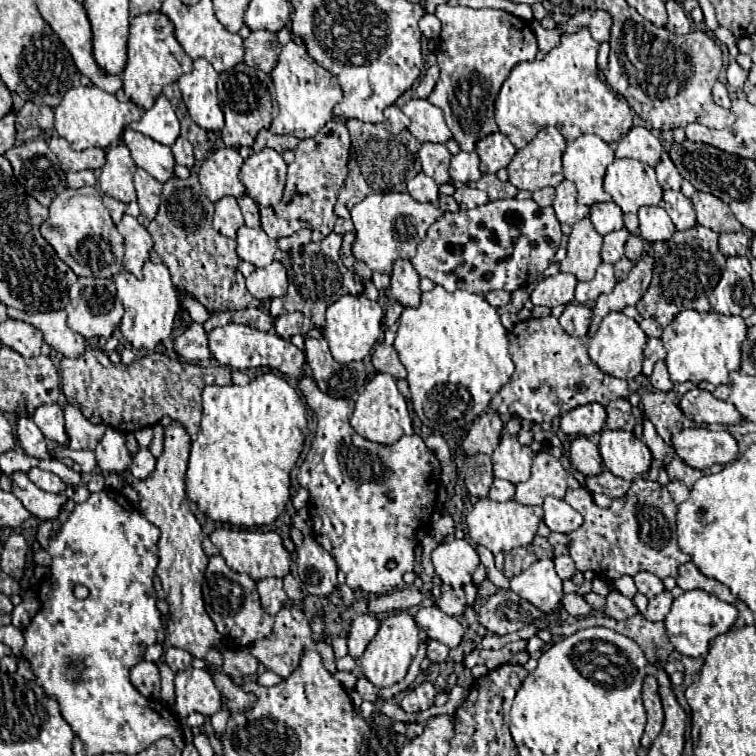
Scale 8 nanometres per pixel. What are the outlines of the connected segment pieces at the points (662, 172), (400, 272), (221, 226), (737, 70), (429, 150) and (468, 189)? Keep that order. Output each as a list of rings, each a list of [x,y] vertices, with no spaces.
[[[663,153],[659,165],[655,165],[655,173],[657,173],[657,181],[663,189],[673,189],[673,191],[679,191],[681,189],[681,183],[683,183],[683,177],[679,175],[677,167],[673,165],[673,161],[669,159],[667,153]]]
[[[399,259],[393,265],[391,285],[389,285],[389,299],[399,301],[403,307],[417,307],[421,299],[419,289],[419,275],[413,269],[409,259]]]
[[[223,197],[221,201],[215,203],[213,229],[223,233],[225,237],[235,239],[235,233],[241,225],[243,225],[243,215],[235,197]]]
[[[733,61],[727,67],[727,81],[729,81],[731,87],[741,87],[747,81],[747,73]]]
[[[423,143],[419,149],[419,157],[423,163],[423,173],[433,177],[439,185],[449,183],[449,159],[451,153],[441,143]]]
[[[459,185],[455,189],[455,201],[459,203],[461,209],[471,209],[471,207],[477,207],[477,205],[485,205],[489,199],[487,199],[487,193],[485,191],[479,191],[477,187],[473,185]]]

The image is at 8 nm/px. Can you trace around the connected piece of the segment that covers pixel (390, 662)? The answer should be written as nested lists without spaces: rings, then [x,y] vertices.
[[[407,611],[389,615],[387,619],[381,621],[377,635],[373,637],[373,641],[367,645],[365,653],[361,655],[363,675],[375,687],[389,687],[399,683],[405,677],[413,657],[417,655],[417,647],[419,647],[419,627],[415,623],[415,617],[409,615]]]

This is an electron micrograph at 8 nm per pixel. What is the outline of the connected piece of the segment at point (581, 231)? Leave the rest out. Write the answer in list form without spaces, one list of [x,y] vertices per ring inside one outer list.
[[[589,217],[573,225],[567,245],[567,257],[559,263],[559,271],[573,273],[579,281],[589,281],[601,263],[601,243],[603,237],[595,231]]]

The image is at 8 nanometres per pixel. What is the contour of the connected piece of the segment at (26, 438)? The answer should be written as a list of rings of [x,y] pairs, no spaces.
[[[17,413],[17,439],[21,449],[35,459],[49,459],[49,451],[45,445],[45,437],[39,431],[39,427],[33,423],[31,417]]]

